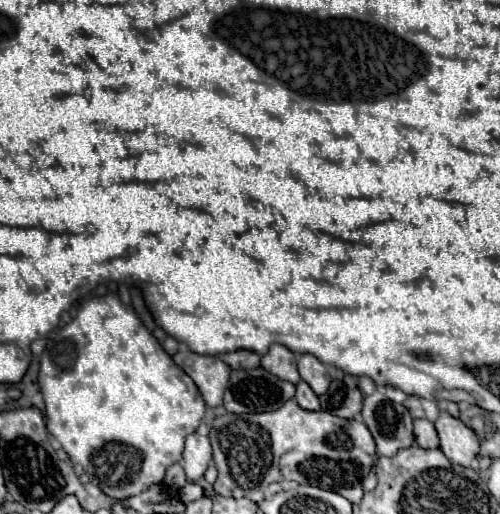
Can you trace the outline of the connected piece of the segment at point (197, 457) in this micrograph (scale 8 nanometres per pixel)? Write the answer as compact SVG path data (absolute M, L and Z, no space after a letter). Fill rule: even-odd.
M197 432L187 436L185 452L183 452L183 460L185 460L183 468L185 468L187 480L191 480L191 482L201 480L211 458L213 458L213 452L211 452L211 444L209 444L207 436L201 436Z

